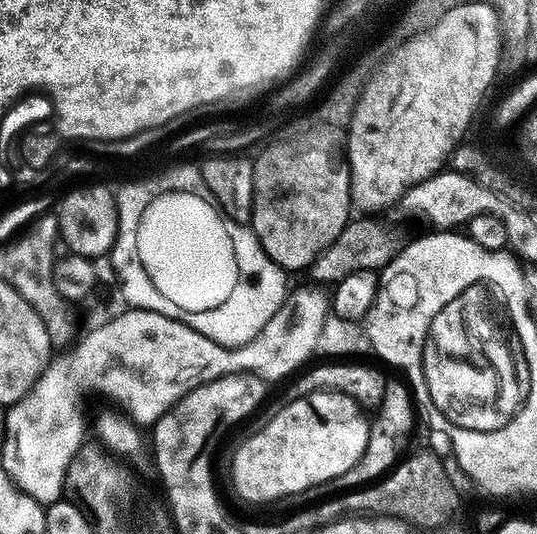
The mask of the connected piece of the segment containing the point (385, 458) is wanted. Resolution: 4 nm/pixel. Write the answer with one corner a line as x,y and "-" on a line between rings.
388,380
385,395
374,410
375,417
373,413
369,421
371,430
369,439
365,443
365,451
361,455
361,459
357,463
353,463
353,467
349,467
349,471
345,471
345,475
341,475
334,481
333,485
336,490
358,489
378,481
380,477
390,473
408,452
407,444
410,443
411,432
415,429
417,405
413,400
410,388
402,380
399,381

